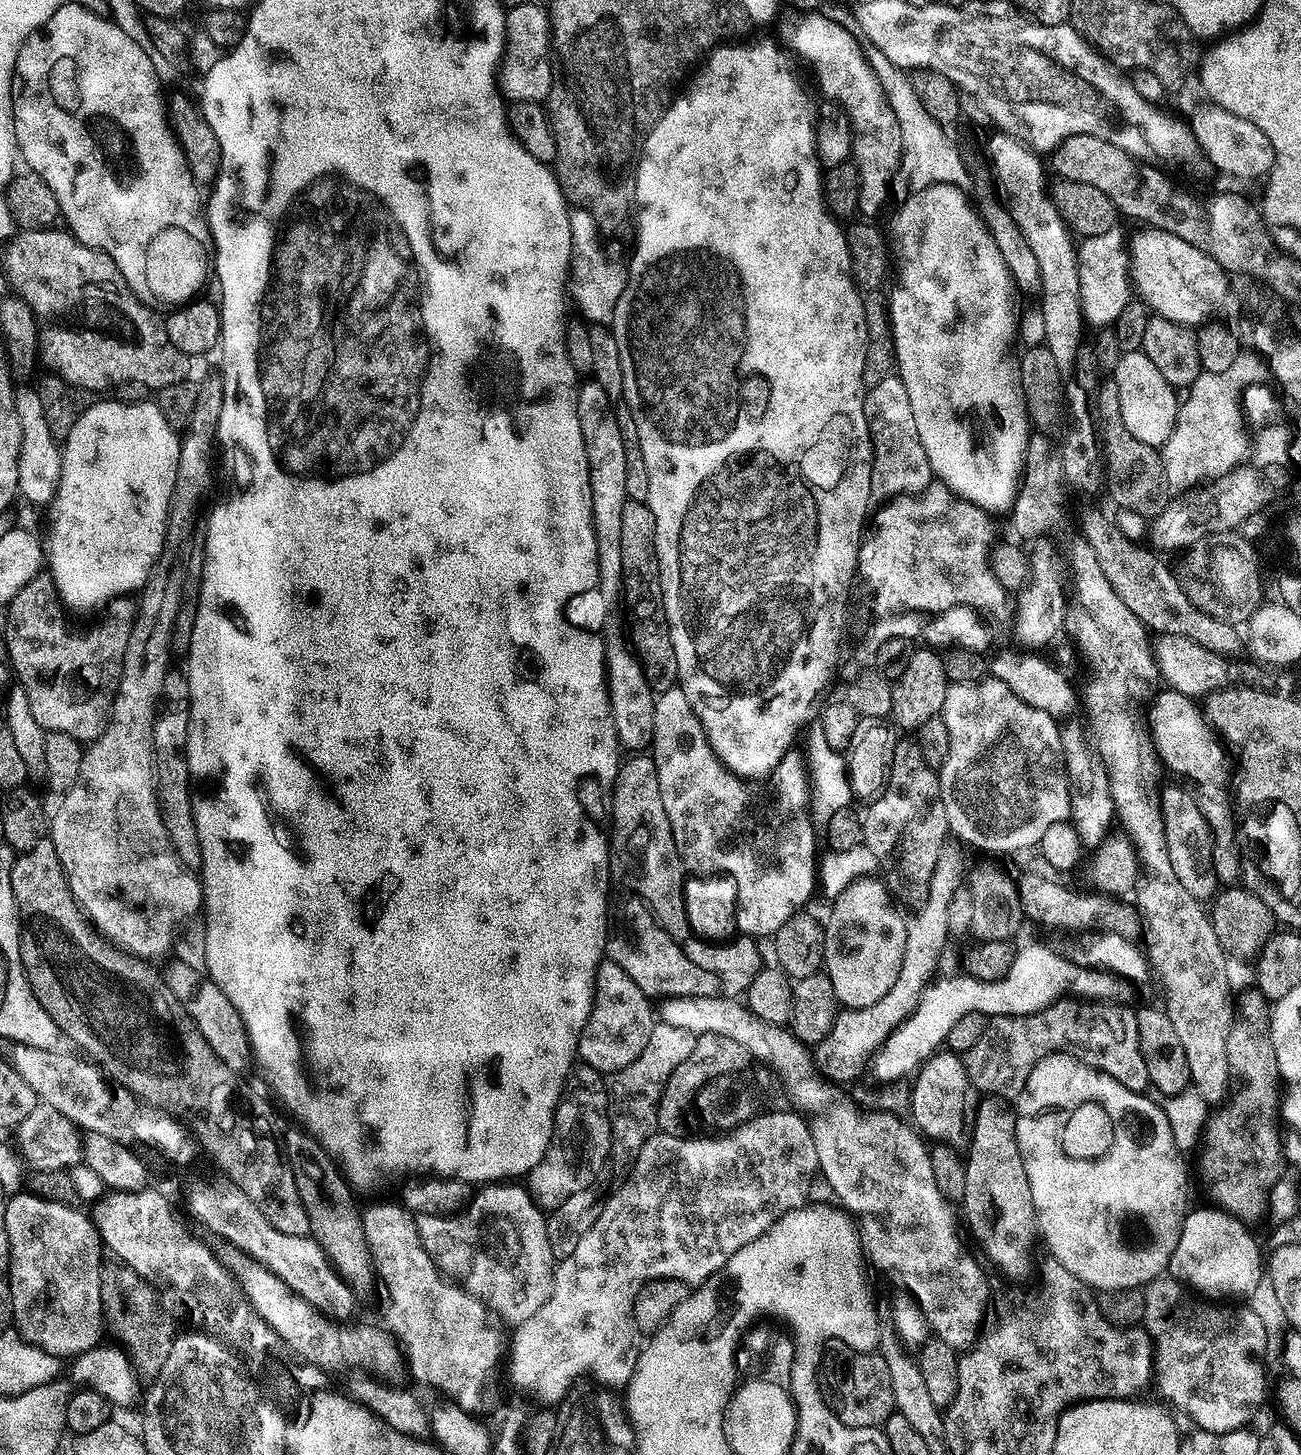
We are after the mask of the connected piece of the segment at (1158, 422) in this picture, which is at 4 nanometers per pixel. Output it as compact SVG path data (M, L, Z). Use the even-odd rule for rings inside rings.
M1142 350L1121 353L1118 363L1112 369L1112 379L1118 386L1118 400L1126 430L1140 442L1146 442L1155 448L1162 447L1175 426L1180 403L1177 391L1166 382L1166 378L1159 373L1158 366Z

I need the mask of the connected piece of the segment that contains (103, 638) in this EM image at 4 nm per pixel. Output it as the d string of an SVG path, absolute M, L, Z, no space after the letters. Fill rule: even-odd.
M41 570L36 576L30 578L28 582L20 590L14 598L6 605L8 617L4 620L4 648L8 651L6 657L7 663L10 665L11 671L18 679L19 687L26 690L26 694L30 698L30 714L34 714L38 726L42 726L45 733L61 732L62 734L70 734L70 738L79 740L81 742L91 742L100 737L104 732L104 727L108 724L108 718L112 714L112 699L116 696L116 691L120 685L120 675L122 674L122 662L126 654L126 642L130 638L130 630L134 627L134 618L136 617L137 601L135 599L125 596L114 596L106 604L103 609L104 617L101 618L97 624L92 624L89 628L72 628L70 621L64 617L66 611L65 605L62 603L60 596L57 595L56 583L52 580L51 575L47 571Z

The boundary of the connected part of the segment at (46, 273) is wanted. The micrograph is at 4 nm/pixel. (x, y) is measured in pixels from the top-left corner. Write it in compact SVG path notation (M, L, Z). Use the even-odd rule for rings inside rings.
M43 228L42 230L34 230L33 232L27 230L21 231L7 247L9 247L8 278L13 286L16 287L13 288L15 295L25 300L30 306L30 310L34 310L36 321L40 327L40 358L45 369L51 370L53 373L63 377L67 384L73 384L76 388L85 388L93 392L93 394L107 393L104 392L107 388L115 389L122 382L142 382L150 390L159 390L166 386L174 386L174 382L182 382L189 379L189 357L184 356L182 350L178 350L178 346L174 346L170 342L161 317L159 315L156 317L152 313L153 309L149 305L142 303L133 294L126 282L126 278L122 278L118 266L114 266L114 262L105 252L99 252L97 248L86 246L67 230L57 230L56 228Z

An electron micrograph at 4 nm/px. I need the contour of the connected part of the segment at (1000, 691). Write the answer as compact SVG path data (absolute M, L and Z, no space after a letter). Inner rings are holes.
M985 678L979 684L949 684L946 690L947 704L1006 704L1006 734L1004 734L1004 744L1000 744L1000 752L996 752L996 756L992 756L992 760L984 760L984 764L980 764L980 768L972 768L972 772L980 772L980 776L972 776L972 772L964 772L964 776L960 776L960 784L956 784L956 788L948 788L948 792L944 792L942 798L942 806L948 804L948 813L946 813L946 822L948 823L949 833L957 841L965 840L972 848L981 848L984 852L1020 852L1023 848L1035 849L1040 843L1042 834L1046 834L1046 830L1050 830L1050 826L1065 823L1072 814L1072 799L1070 798L1070 786L1068 785L1068 770L1064 764L1064 751L1062 750L1062 742L1060 734L1061 725L1058 726L1057 717L1046 714L1044 710L1035 710L1032 706L1026 704L1022 698L1015 696L1014 692L1004 684L993 678ZM1011 752L1016 756L1016 762L1012 762Z

